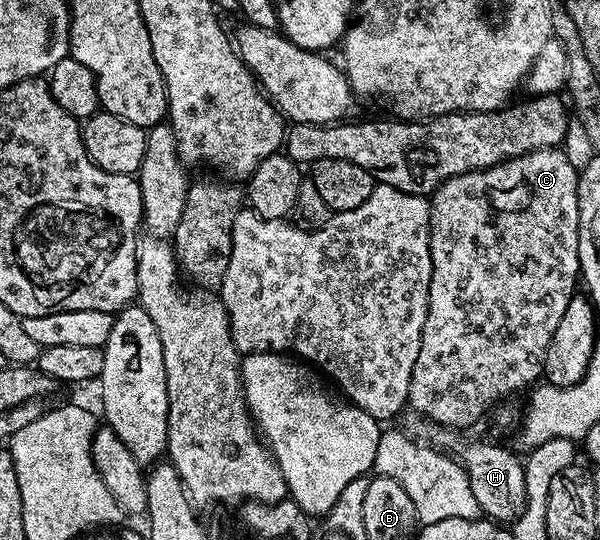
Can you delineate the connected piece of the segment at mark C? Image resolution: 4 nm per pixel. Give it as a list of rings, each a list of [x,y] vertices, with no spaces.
[[[561,147],[545,148],[544,150],[536,150],[529,152],[523,156],[517,156],[511,160],[505,160],[502,164],[497,164],[491,168],[481,168],[475,172],[460,174],[454,178],[448,178],[448,182],[444,182],[432,194],[430,200],[430,249],[432,250],[432,282],[428,290],[428,318],[424,318],[424,334],[420,338],[420,355],[416,358],[416,366],[412,366],[412,382],[410,383],[409,407],[413,409],[417,415],[427,419],[431,424],[442,424],[445,428],[453,428],[455,430],[463,430],[469,424],[474,424],[490,407],[501,405],[505,396],[510,396],[513,392],[518,392],[521,388],[529,389],[543,375],[542,363],[546,357],[548,350],[548,342],[552,342],[552,334],[556,330],[556,326],[560,326],[560,318],[564,316],[564,310],[568,306],[570,297],[575,295],[577,285],[580,280],[578,270],[578,231],[580,230],[580,206],[578,205],[578,174],[579,169],[572,166],[572,162],[566,157],[565,151]]]

